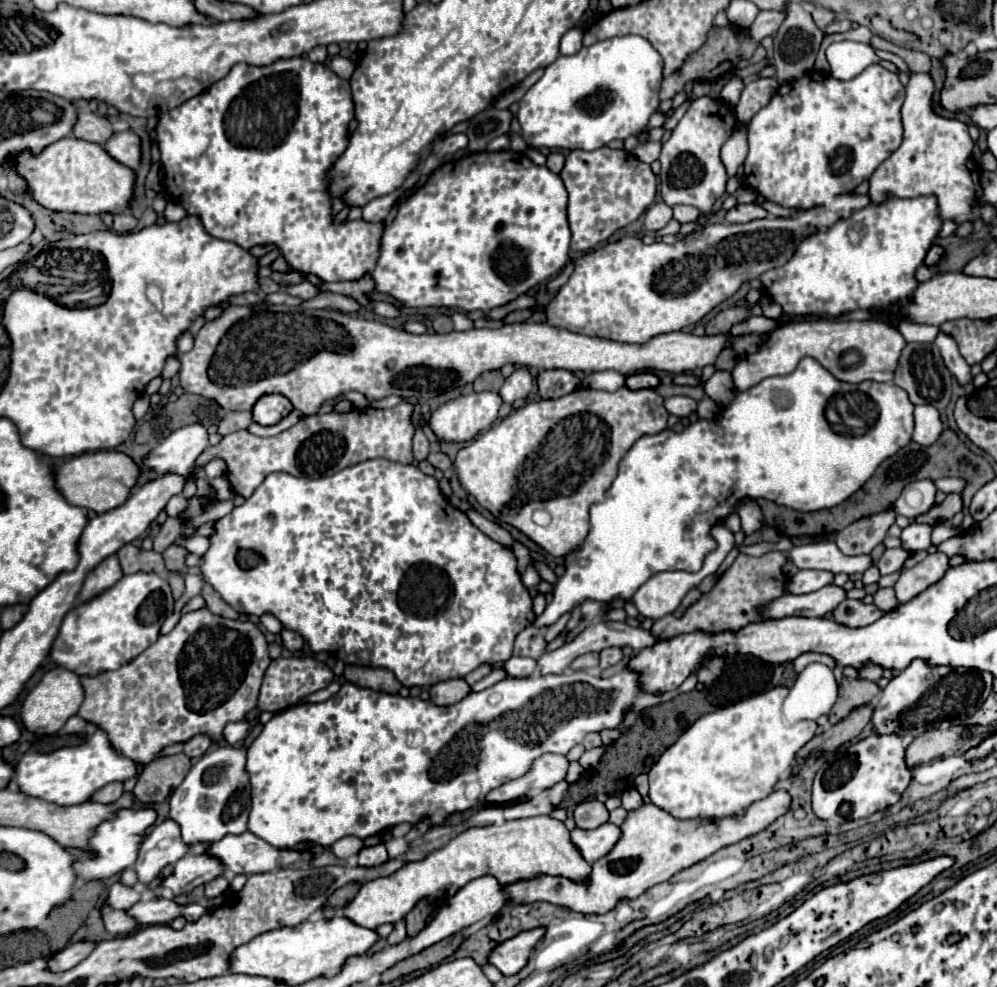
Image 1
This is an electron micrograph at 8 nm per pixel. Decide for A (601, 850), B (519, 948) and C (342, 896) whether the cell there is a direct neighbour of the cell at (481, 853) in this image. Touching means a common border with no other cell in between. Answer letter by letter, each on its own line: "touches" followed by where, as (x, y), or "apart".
A: touches (579, 849)
B: apart
C: touches (352, 899)

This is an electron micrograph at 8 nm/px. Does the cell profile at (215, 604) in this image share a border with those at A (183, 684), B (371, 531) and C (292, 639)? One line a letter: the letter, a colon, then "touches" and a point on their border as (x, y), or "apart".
A: touches (222, 616)
B: touches (223, 598)
C: apart

